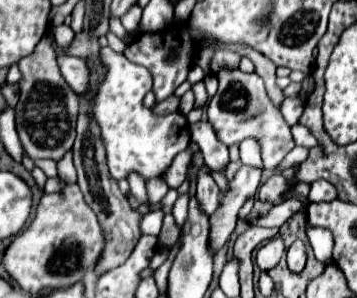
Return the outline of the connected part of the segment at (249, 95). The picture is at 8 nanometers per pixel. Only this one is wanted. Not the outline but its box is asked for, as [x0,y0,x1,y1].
[207,67,295,175]

